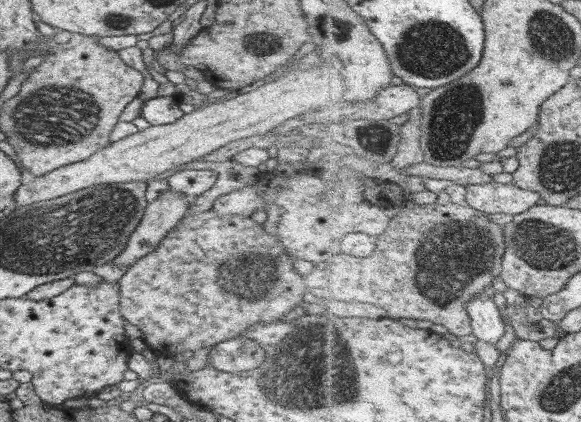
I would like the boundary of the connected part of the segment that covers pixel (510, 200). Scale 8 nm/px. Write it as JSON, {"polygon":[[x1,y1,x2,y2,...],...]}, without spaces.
{"polygon":[[483,183,466,187,465,204,487,214,510,214,514,217,542,204,539,193,523,190,513,183]]}

